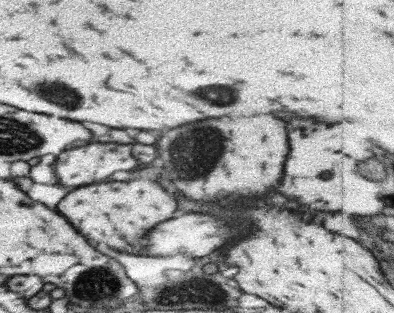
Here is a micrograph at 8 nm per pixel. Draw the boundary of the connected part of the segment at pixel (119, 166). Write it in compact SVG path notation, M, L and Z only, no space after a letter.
M86 143L78 149L68 149L56 157L54 175L58 185L68 187L70 191L80 185L88 185L94 181L104 181L114 171L128 171L136 167L136 159L130 155L130 145L116 145L116 143Z

